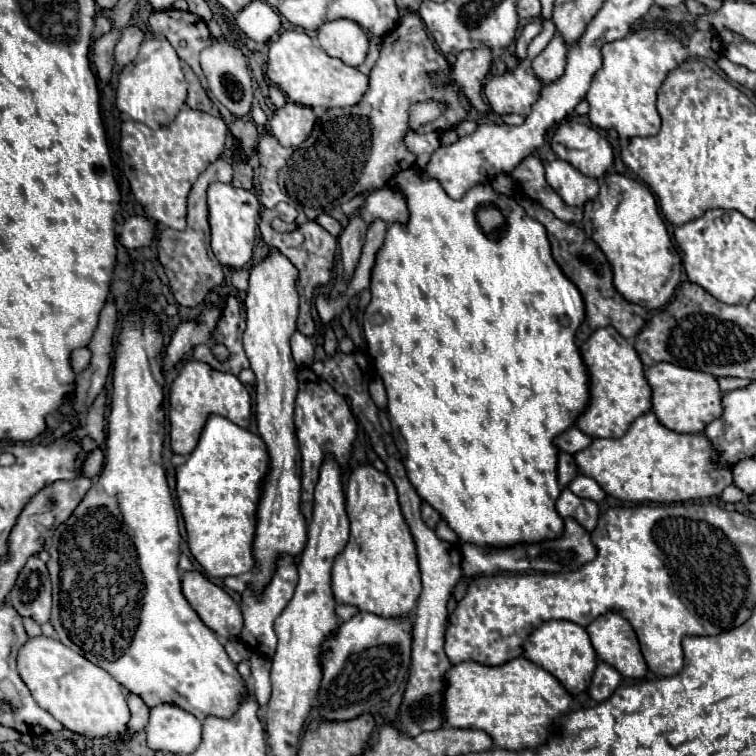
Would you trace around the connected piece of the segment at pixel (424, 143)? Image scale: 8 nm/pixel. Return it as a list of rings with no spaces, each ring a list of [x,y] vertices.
[[[433,131],[433,133],[425,133],[425,135],[417,135],[417,133],[409,133],[405,137],[405,143],[407,147],[417,155],[417,167],[425,167],[431,153],[439,147],[439,133]]]

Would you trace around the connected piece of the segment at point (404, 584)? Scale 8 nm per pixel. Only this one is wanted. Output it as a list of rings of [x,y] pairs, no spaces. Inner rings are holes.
[[[359,465],[349,475],[345,495],[351,531],[345,549],[335,557],[333,565],[333,593],[337,603],[349,603],[359,607],[361,611],[369,611],[381,617],[409,615],[415,609],[417,597],[421,593],[421,573],[417,565],[415,543],[409,533],[409,525],[403,519],[393,481],[385,473],[377,471],[373,465]]]

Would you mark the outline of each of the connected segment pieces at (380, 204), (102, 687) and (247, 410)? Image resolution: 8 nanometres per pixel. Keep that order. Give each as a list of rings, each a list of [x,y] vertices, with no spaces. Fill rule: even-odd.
[[[383,187],[367,197],[365,207],[361,209],[361,217],[365,219],[365,223],[371,223],[375,219],[383,219],[385,223],[407,221],[405,197],[395,189]]]
[[[45,635],[27,639],[17,655],[17,671],[37,705],[49,711],[69,731],[97,739],[121,733],[127,727],[129,709],[121,685],[105,669],[93,665],[61,641]]]
[[[187,361],[179,377],[171,383],[169,391],[169,425],[171,425],[171,449],[179,455],[189,455],[203,431],[203,425],[211,413],[223,415],[239,427],[249,427],[251,421],[251,397],[243,383],[231,375],[215,371],[203,361]]]

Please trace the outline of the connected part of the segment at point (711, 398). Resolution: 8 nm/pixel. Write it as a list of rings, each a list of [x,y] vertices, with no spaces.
[[[657,363],[645,371],[645,379],[651,387],[651,411],[661,425],[675,433],[701,433],[705,425],[721,415],[721,391],[717,379],[709,373],[683,369],[671,363]]]

